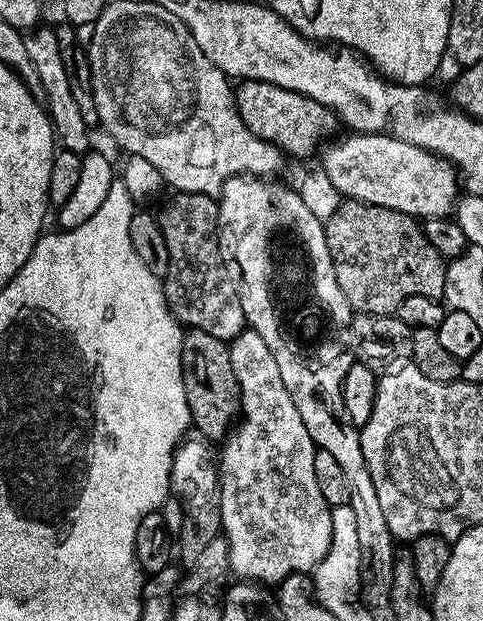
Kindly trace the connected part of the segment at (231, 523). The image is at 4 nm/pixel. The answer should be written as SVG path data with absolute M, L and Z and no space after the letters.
M246 327L235 339L228 341L231 354L231 366L235 370L235 378L241 391L241 410L235 427L223 441L225 449L219 452L219 479L222 494L222 526L221 531L229 543L229 567L234 573L238 572L240 579L245 582L256 582L262 586L277 586L288 576L312 573L313 569L327 558L327 550L331 550L331 514L333 508L323 498L319 491L319 482L315 482L315 454L317 448L311 434L307 434L307 426L303 426L303 418L299 418L299 410L295 410L295 402L291 402L291 394L287 394L287 386L283 386L283 378L279 375L279 365L263 342L262 336L254 328Z

